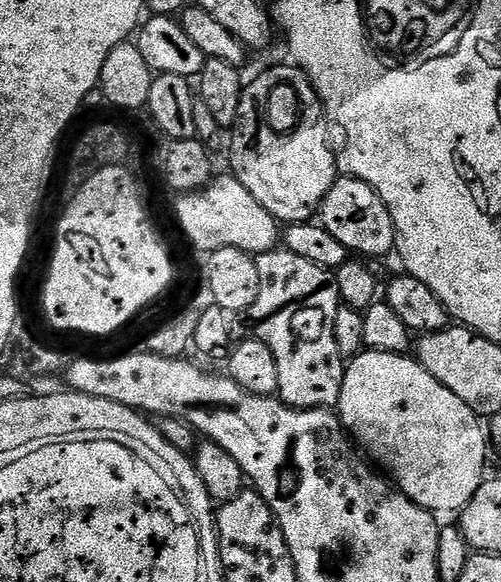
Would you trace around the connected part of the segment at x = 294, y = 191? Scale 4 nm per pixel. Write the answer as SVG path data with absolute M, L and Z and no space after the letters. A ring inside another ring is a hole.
M291 63L288 64L280 64L277 68L268 68L261 76L254 77L252 81L249 79L245 83L244 93L240 96L240 105L238 106L238 118L234 125L234 131L231 133L233 136L232 168L230 168L231 175L235 176L238 182L242 182L242 186L246 186L246 190L250 190L250 194L254 194L254 198L258 198L258 202L262 202L262 206L266 206L266 210L272 217L284 226L309 223L319 213L326 194L330 194L330 186L334 186L334 182L338 178L338 152L335 147L332 149L332 144L328 141L328 128L330 129L330 124L326 119L324 104L320 101L320 93L309 82L303 68L293 66Z

